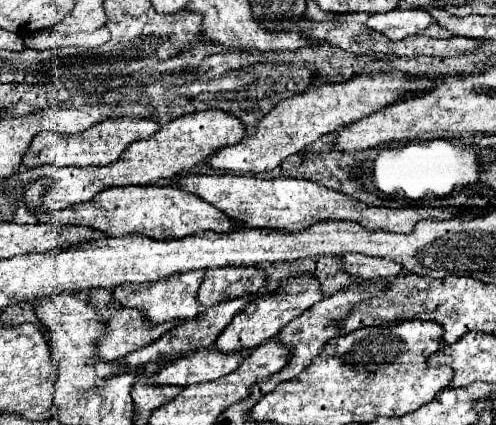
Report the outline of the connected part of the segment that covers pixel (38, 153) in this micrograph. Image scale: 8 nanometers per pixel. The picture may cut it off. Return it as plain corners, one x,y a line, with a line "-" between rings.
108,118
100,124
94,124
90,130
80,134
58,134
58,132
40,132
34,136
28,152
22,158
22,164
28,168
36,166
106,166
116,162
120,154
136,140
146,140
158,130
158,124
148,118

